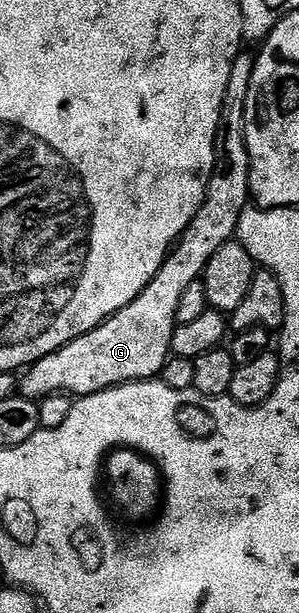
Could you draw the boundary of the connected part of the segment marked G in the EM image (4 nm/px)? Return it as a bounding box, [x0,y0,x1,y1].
[19,51,254,399]

